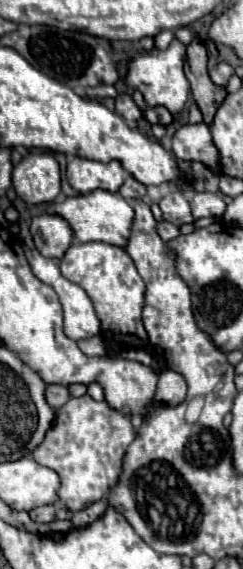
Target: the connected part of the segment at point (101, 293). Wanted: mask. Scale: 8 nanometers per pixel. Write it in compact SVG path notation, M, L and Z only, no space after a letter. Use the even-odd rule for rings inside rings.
M75 242L61 258L61 272L69 282L81 286L93 300L95 312L101 318L101 332L111 348L145 348L149 346L147 332L141 322L141 306L145 284L135 270L129 254L113 244Z

